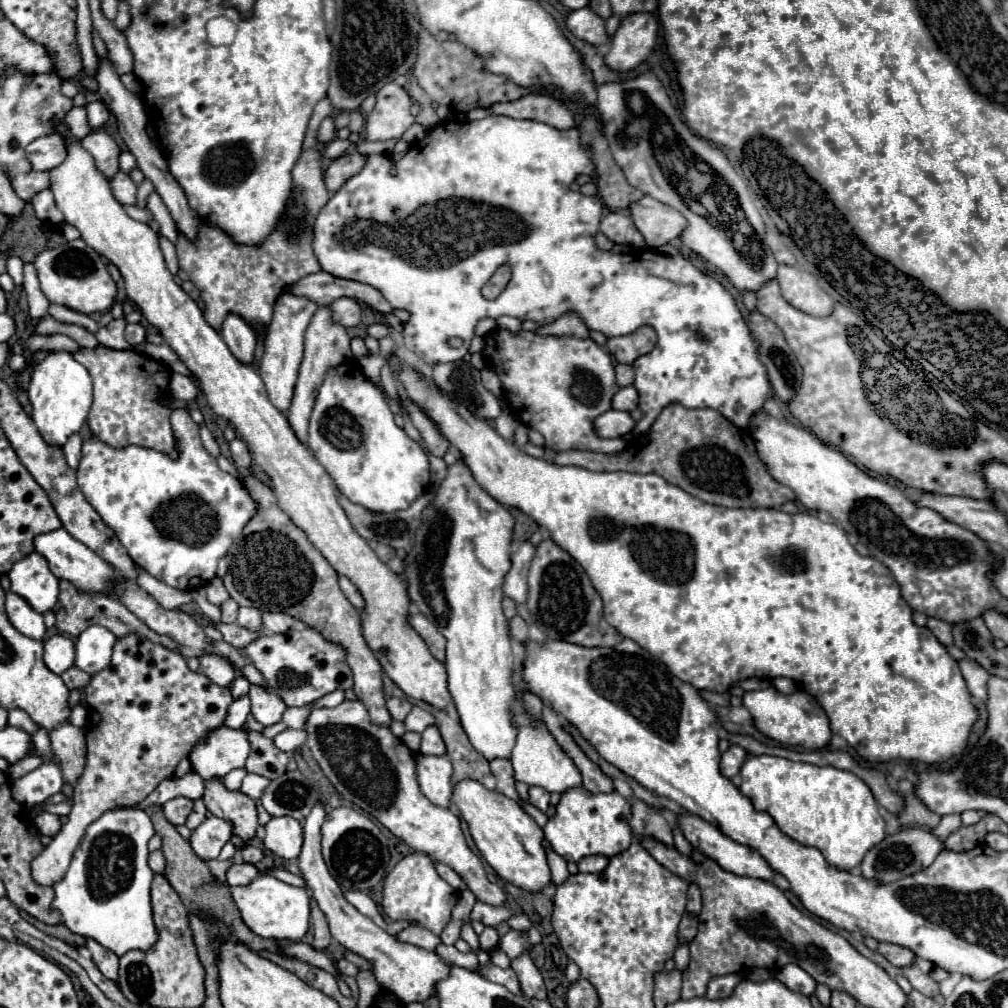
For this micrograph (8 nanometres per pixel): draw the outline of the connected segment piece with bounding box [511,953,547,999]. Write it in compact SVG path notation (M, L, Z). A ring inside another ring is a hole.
M523 953L521 957L513 959L511 961L511 969L517 973L517 979L519 979L519 985L521 985L521 993L527 999L531 999L531 997L545 999L547 997L547 991L545 991L545 985L543 985L543 977L541 977L539 969L533 965L529 953Z

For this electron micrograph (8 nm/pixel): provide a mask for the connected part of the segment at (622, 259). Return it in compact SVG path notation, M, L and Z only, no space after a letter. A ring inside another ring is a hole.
M493 115L493 117L479 119L479 121L451 121L447 125L437 125L433 129L433 133L429 131L401 159L391 159L389 155L367 155L365 157L363 169L359 173L355 173L327 201L327 205L315 217L315 221L313 221L313 251L315 251L323 271L327 271L327 273L331 273L335 277L341 277L341 279L367 283L367 285L379 289L383 293L383 297L391 303L393 309L409 311L411 317L409 317L409 321L405 323L405 329L403 329L405 347L411 349L413 353L417 353L431 367L439 365L439 363L459 361L467 353L469 341L475 335L477 321L483 319L483 317L497 319L501 315L511 315L511 317L517 317L521 321L531 319L531 321L537 321L537 323L551 323L561 313L575 311L575 313L581 315L581 319L587 323L589 329L597 329L607 337L627 335L627 333L633 333L637 327L641 327L641 323L649 323L657 331L658 340L655 350L639 357L633 364L636 369L635 389L639 391L639 409L643 411L643 417L641 417L641 421L637 421L633 433L647 433L649 427L653 425L653 421L657 419L657 415L661 413L661 409L665 405L669 405L669 403L681 403L683 407L689 407L689 409L691 407L711 407L711 409L721 411L737 427L747 429L749 417L763 409L763 403L769 397L771 385L769 385L767 371L765 371L765 367L763 367L763 363L759 361L759 355L757 355L759 345L751 337L749 327L743 321L741 311L737 309L733 297L725 291L725 287L719 281L715 281L713 277L709 277L709 275L701 273L699 269L695 269L687 259L671 259L671 267L683 267L683 271L679 271L679 275L683 275L683 279L679 279L679 275L675 275L675 279L671 279L671 267L667 267L667 275L655 275L655 271L647 271L647 267L643 267L643 263L639 263L639 259L635 259L635 255L631 255L631 253L599 251L595 247L593 237L595 237L595 233L599 229L603 203L601 203L599 197L585 197L581 193L569 191L569 185L581 173L593 173L593 161L591 161L589 153L579 147L579 131L577 129L559 131L559 129L549 127L545 123L517 121L517 119L503 117L503 115ZM391 165L395 165L395 169L397 169L395 177L389 175ZM505 263L513 269L513 279L509 281L509 285L505 287L505 291L497 299L489 301L489 299L485 299L481 295L481 287L491 279L491 275L497 271L497 267L501 267ZM449 337L461 337L465 345L461 345L459 349L451 349L447 345Z

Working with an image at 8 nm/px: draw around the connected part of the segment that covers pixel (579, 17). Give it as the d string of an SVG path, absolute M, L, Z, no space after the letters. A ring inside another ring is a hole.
M589 7L577 9L567 17L567 29L575 37L579 37L579 39L583 39L583 41L587 41L591 45L601 45L601 43L607 41L603 23L605 21L599 15L595 15Z

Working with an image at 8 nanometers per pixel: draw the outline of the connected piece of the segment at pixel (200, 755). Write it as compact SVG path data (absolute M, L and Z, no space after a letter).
M219 727L207 742L199 743L189 756L192 771L203 779L213 779L229 773L231 769L245 767L249 755L249 733Z

